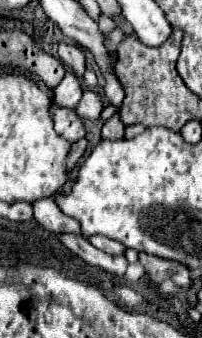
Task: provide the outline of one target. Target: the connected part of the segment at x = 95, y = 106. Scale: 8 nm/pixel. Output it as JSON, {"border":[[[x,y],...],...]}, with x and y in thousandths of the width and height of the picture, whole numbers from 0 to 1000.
{"border":[[[416,266],[416,284],[376,320],[376,337],[396,349],[436,349],[436,355],[475,355],[505,331],[505,284],[465,266]]]}

